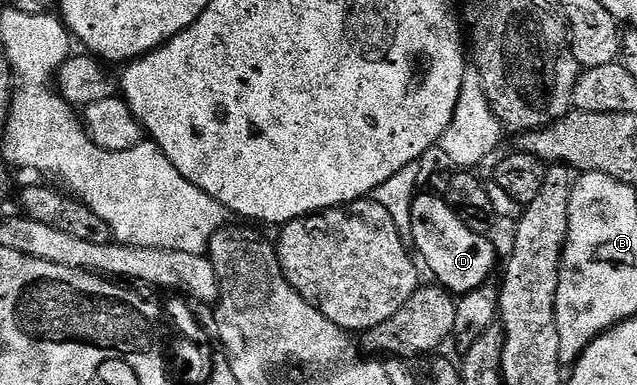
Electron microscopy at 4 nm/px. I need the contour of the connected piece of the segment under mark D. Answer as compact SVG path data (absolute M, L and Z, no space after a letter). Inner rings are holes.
M418 193L410 205L409 218L414 249L419 250L438 285L460 296L490 281L497 260L492 242L466 225L444 197Z

